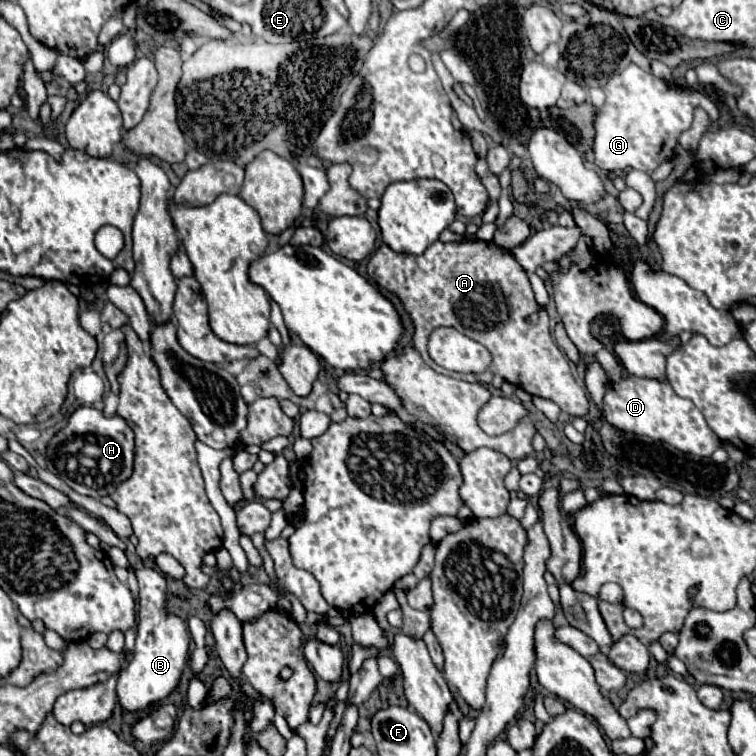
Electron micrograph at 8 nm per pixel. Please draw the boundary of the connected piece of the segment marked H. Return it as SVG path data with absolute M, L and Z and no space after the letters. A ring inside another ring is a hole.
M78 407L70 415L68 425L50 439L46 461L48 471L58 475L76 493L98 499L114 493L116 487L132 475L134 433L118 415L104 417L102 411L94 407Z

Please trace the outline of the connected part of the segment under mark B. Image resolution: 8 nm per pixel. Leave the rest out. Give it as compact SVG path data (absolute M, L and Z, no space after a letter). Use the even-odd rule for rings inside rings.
M154 569L136 571L140 585L140 623L136 649L130 665L118 675L118 703L124 711L142 711L152 703L166 699L178 685L188 659L190 633L186 623L176 615L166 615L166 579Z

